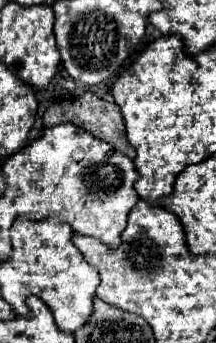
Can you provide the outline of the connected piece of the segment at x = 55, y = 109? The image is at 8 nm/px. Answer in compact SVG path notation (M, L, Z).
M83 92L79 98L75 100L63 100L63 102L57 102L53 106L49 106L43 114L43 124L49 128L49 126L55 126L55 124L61 124L61 122L69 122L81 130L87 130L91 132L93 136L97 138L103 138L103 142L109 142L111 146L115 146L115 150L123 152L125 156L129 158L135 158L135 150L133 146L127 142L125 138L125 126L123 126L123 118L121 118L121 110L115 102L105 102L101 98L97 98L93 92Z

